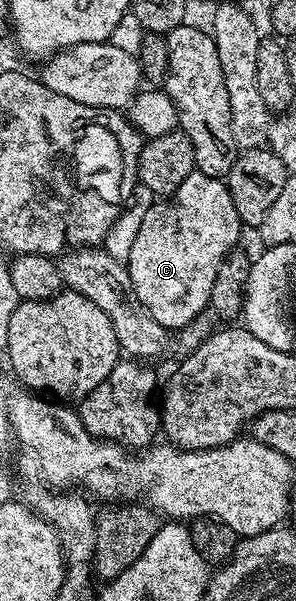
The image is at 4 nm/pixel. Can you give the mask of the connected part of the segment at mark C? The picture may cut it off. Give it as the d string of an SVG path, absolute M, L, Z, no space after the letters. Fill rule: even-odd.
M192 170L190 176L186 176L186 180L182 180L182 184L167 200L156 200L146 216L143 217L142 224L139 225L138 236L135 237L134 244L131 245L129 258L126 263L132 291L136 293L136 298L144 305L146 312L151 318L158 320L158 324L162 324L165 330L179 332L185 326L190 325L194 319L201 317L209 309L208 301L210 300L210 292L214 288L214 276L218 276L218 268L222 264L222 260L232 250L237 249L239 242L236 241L240 238L240 230L242 231L242 223L238 216L238 208L234 208L234 200L228 191L227 181L214 176L206 176L201 170Z

